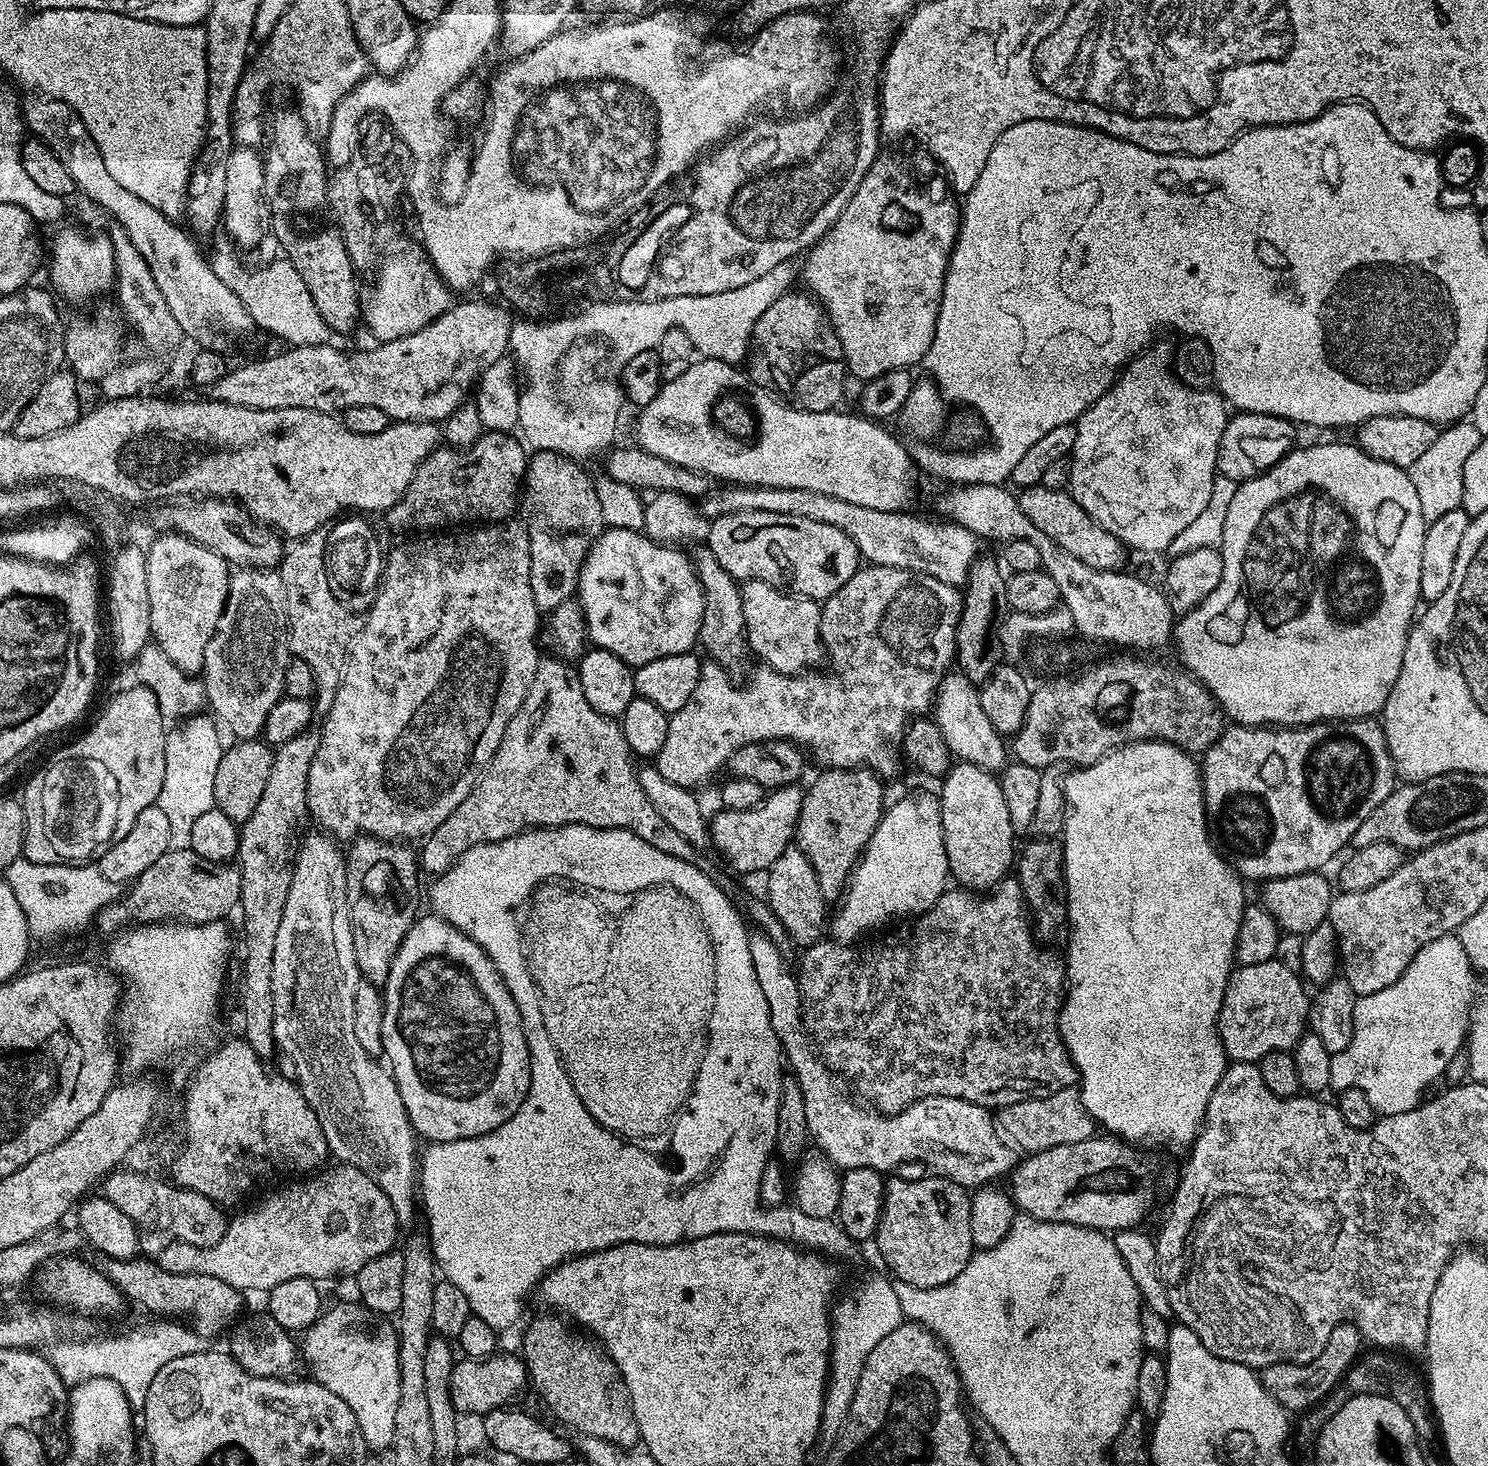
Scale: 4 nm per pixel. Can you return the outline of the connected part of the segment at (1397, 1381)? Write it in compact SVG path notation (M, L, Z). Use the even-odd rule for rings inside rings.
M1376 1354L1380 1356L1368 1356L1357 1359L1356 1363L1349 1368L1348 1373L1344 1375L1344 1379L1340 1381L1334 1394L1320 1401L1314 1408L1308 1409L1299 1417L1301 1432L1315 1438L1319 1436L1324 1429L1326 1421L1332 1417L1338 1409L1346 1402L1350 1402L1350 1398L1355 1396L1385 1396L1394 1402L1398 1402L1398 1406L1402 1406L1402 1410L1406 1410L1406 1414L1410 1418L1410 1422L1414 1426L1417 1437L1424 1438L1427 1432L1436 1432L1438 1428L1437 1421L1434 1419L1434 1409L1430 1403L1429 1393L1420 1385L1420 1380L1407 1368L1404 1364L1399 1364L1395 1360L1397 1357L1392 1354Z

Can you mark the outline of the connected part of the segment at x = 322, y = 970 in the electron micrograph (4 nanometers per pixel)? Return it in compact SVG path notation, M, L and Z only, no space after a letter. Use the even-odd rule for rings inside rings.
M320 834L324 836L308 836L305 835L303 837L302 843L299 845L298 851L294 856L294 867L292 870L292 879L290 880L290 890L286 894L286 902L284 903L284 917L282 918L282 922L278 925L278 934L274 938L274 962L272 963L272 989L274 990L274 1030L272 1033L274 1034L274 1038L276 1039L276 1043L278 1045L279 1051L282 1053L285 1052L286 1055L292 1059L292 1064L296 1067L296 1076L295 1079L298 1081L298 1087L301 1092L304 1093L304 1097L306 1098L306 1102L313 1110L316 1112L316 1117L318 1118L318 1122L322 1126L322 1134L326 1134L326 1142L328 1143L328 1151L331 1153L333 1157L337 1156L337 1161L343 1162L347 1167L356 1168L362 1170L368 1176L372 1176L376 1182L380 1185L383 1192L386 1193L387 1197L390 1198L390 1204L394 1206L395 1216L399 1223L404 1224L404 1222L410 1221L414 1216L414 1198L418 1196L418 1148L416 1152L416 1140L418 1141L417 1133L414 1131L412 1123L410 1122L410 1118L408 1117L408 1111L406 1110L406 1106L402 1102L402 1098L400 1097L400 1091L398 1090L398 1086L396 1085L396 1081L392 1079L391 1071L386 1070L385 1065L383 1063L377 1062L373 1057L368 1056L363 1050L362 1046L358 1046L358 1040L354 1038L354 1002L356 1001L356 986L360 983L362 977L360 971L358 970L358 962L354 958L354 934L352 933L352 919L350 918L350 910L348 909L348 869L346 867L346 856L343 851L339 852L336 847L338 847L337 841L333 839L331 835L328 834Z

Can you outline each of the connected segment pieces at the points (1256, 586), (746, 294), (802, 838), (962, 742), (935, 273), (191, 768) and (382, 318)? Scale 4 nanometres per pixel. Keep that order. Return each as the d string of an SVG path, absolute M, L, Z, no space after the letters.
M1350 442L1299 448L1289 452L1264 475L1245 480L1237 487L1234 502L1230 502L1230 511L1226 514L1222 541L1224 580L1214 594L1198 608L1183 613L1174 624L1174 645L1180 651L1179 663L1211 692L1221 709L1231 719L1233 716L1236 719L1233 721L1240 726L1307 726L1375 717L1383 709L1400 673L1410 625L1418 612L1416 600L1421 599L1422 542L1426 521L1411 475L1398 466L1370 458Z
M778 262L770 272L756 278L756 280L740 286L740 288L708 294L708 295L675 295L670 294L659 298L648 298L642 304L636 304L632 312L636 315L634 322L635 335L648 346L658 345L661 338L670 328L682 329L690 338L695 353L705 359L718 360L733 366L745 361L749 348L751 347L752 330L758 318L768 309L778 298L787 295L791 289L790 284L794 280L797 269L795 270L788 262Z
M870 768L824 770L807 789L804 811L796 826L795 843L810 858L825 901L839 901L845 895L865 848L876 833L886 811L881 777Z
M953 671L940 685L934 701L934 719L942 730L942 738L946 738L946 746L957 761L973 764L993 774L1003 773L1010 760L1009 745L1005 737L990 726L990 718L986 718L986 710L982 710L977 685L971 684L963 672Z
M874 166L869 167L868 176L862 176L852 188L852 197L849 198L848 205L844 207L842 214L832 223L828 233L821 236L807 253L807 256L809 255L808 262L804 266L804 272L802 268L802 278L804 274L804 280L808 283L809 288L807 291L818 301L819 307L826 313L826 320L831 331L835 332L837 339L840 340L840 348L844 351L844 363L847 371L851 375L853 372L860 382L867 382L876 380L890 371L911 369L912 364L919 365L923 361L924 355L931 350L932 340L936 337L936 323L940 317L940 303L944 297L944 273L948 271L948 262L951 260L952 250L956 246L958 204L927 205L924 202L918 202L917 199L908 199L896 188L891 188L888 185L888 179L883 176L882 170L878 170Z
M195 714L181 721L165 735L164 757L166 776L159 791L157 804L169 821L170 850L189 848L191 829L199 816L215 807L214 779L224 747L219 740L220 730L209 716Z
M408 252L386 259L376 278L365 323L380 342L409 336L433 322L450 307L451 291L421 253Z

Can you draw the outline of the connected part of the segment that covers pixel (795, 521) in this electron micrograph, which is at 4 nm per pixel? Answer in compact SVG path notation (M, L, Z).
M733 512L730 516L717 517L711 521L707 547L714 558L737 582L765 580L767 584L779 585L780 564L788 567L792 575L793 593L801 597L823 602L834 595L839 588L846 586L850 578L862 564L862 557L856 544L840 529L826 522L811 521L810 518L794 517L790 514L770 512Z

